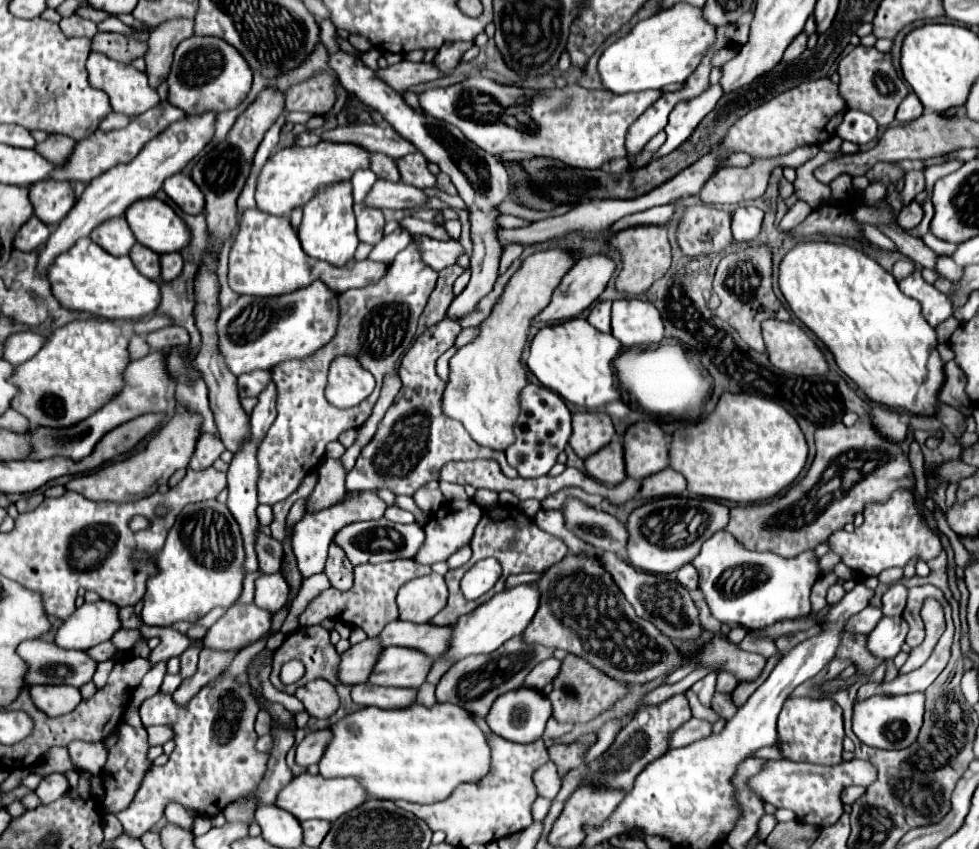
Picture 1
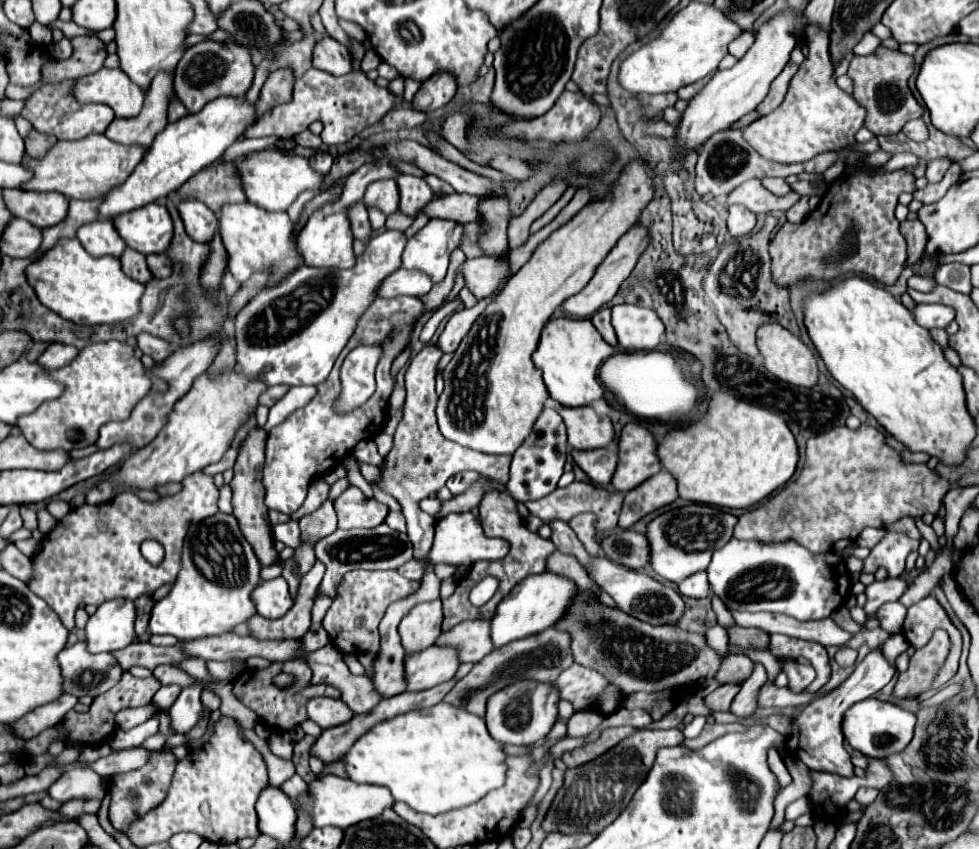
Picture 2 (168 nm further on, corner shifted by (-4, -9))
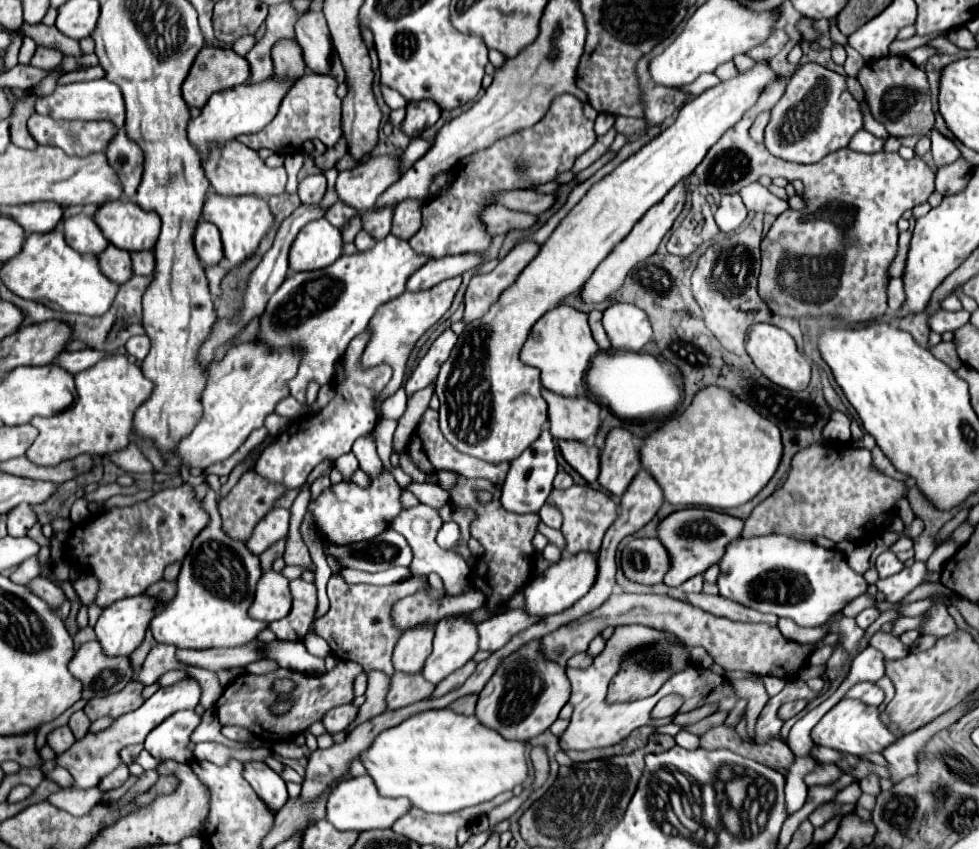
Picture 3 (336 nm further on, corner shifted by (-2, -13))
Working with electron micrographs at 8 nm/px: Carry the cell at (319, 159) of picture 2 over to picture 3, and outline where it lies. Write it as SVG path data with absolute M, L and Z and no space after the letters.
M312 174L304 178L298 186L298 196L302 204L318 204L326 192L326 178L324 174Z

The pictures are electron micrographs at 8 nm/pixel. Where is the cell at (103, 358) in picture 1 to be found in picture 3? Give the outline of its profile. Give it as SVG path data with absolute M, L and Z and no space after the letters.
M110 356L100 360L96 366L76 374L76 390L78 400L68 410L50 418L36 416L30 422L40 432L36 442L26 452L34 464L56 466L84 452L92 456L106 456L124 450L130 444L134 412L148 400L154 384L126 356Z

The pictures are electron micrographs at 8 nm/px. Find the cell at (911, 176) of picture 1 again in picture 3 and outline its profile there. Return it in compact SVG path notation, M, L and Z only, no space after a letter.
M938 130L930 132L930 140L932 140L932 156L936 166L952 164L960 156L960 150L956 148L956 144L946 136L942 136Z

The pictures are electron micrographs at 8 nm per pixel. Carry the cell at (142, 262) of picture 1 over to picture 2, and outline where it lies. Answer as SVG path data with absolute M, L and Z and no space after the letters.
M128 248L126 254L122 254L120 262L122 262L122 270L130 278L134 278L134 280L138 280L142 284L146 284L146 282L150 282L154 278L148 264L146 264L146 256L142 252L136 252L136 250Z

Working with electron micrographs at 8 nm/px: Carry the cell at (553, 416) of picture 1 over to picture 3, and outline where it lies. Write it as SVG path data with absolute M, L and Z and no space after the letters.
M544 428L540 438L524 454L520 454L516 460L512 460L510 472L502 486L502 506L508 512L516 512L516 514L538 512L540 506L546 502L548 494L552 492L552 480L556 476L556 470L558 470L558 462L556 462L554 438L550 436L550 430Z

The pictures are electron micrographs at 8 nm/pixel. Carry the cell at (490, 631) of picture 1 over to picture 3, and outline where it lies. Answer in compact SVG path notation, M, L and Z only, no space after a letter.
M578 552L578 554L572 554L572 556L560 558L556 564L552 564L546 572L536 576L524 588L526 610L534 616L550 616L550 614L558 614L560 610L574 606L594 586L596 574L598 574L598 554Z

